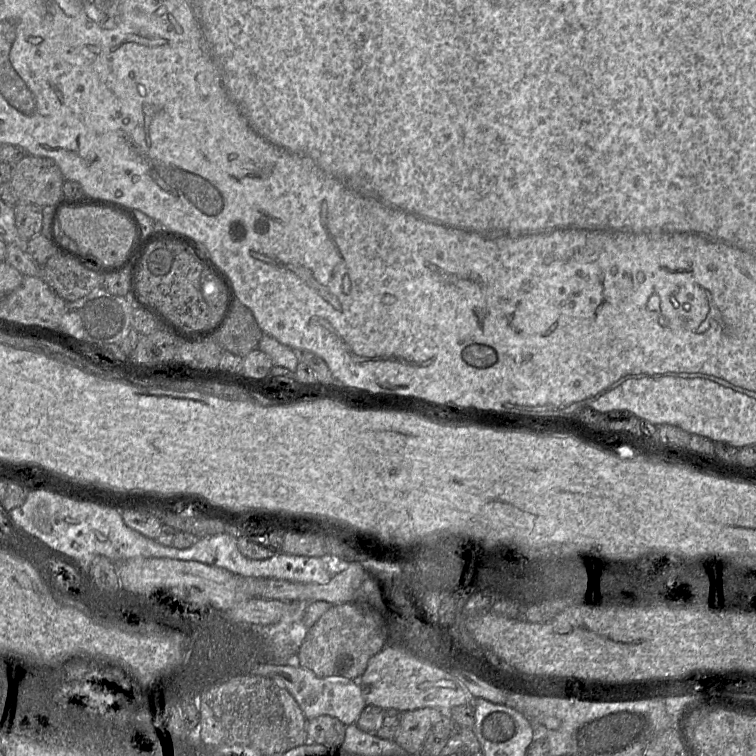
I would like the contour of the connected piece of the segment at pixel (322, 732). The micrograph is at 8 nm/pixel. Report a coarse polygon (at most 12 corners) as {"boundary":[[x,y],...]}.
{"boundary":[[329,715],[307,720],[308,743],[345,749],[344,725]]}

